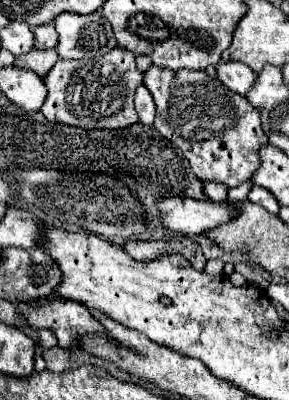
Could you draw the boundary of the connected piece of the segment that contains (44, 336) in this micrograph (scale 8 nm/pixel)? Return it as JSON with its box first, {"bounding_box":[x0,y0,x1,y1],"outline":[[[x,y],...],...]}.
{"bounding_box":[38,330,57,350],"outline":[[[39,330],[38,334],[41,344],[41,350],[51,349],[57,345],[57,338],[50,330]]]}

